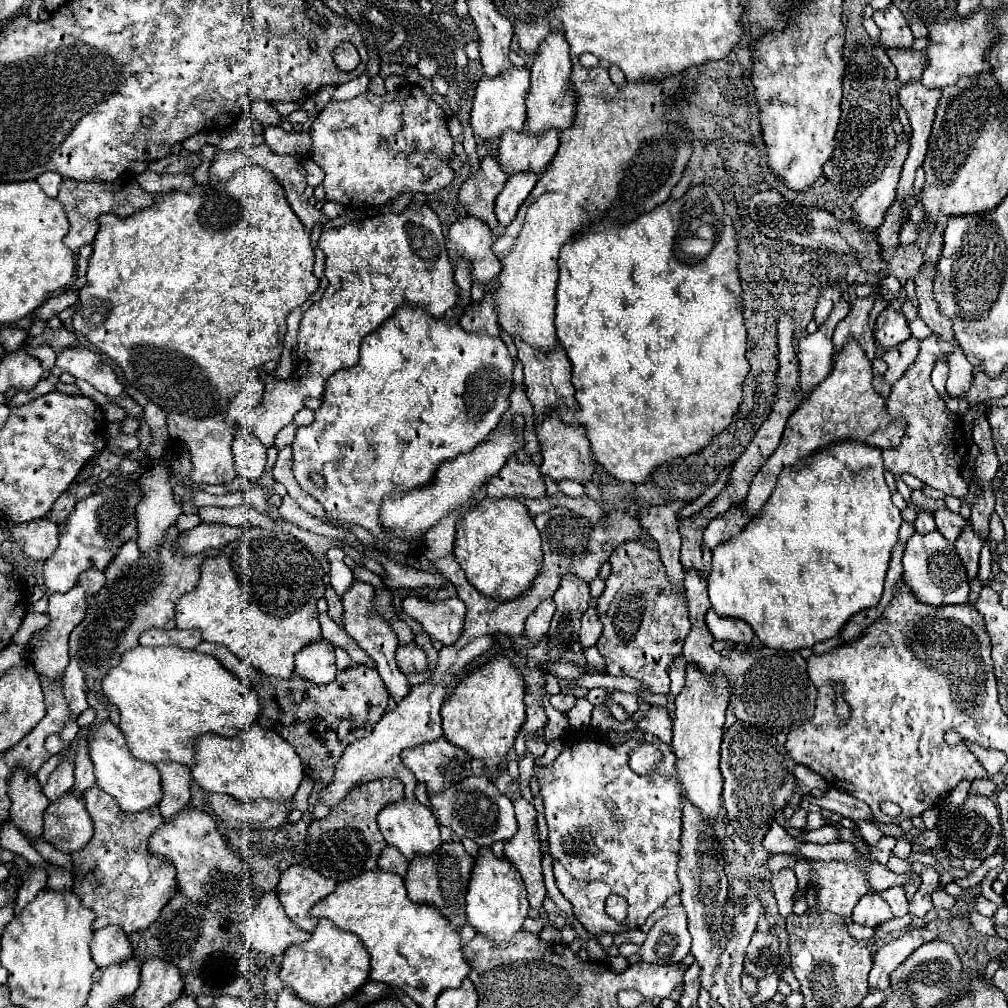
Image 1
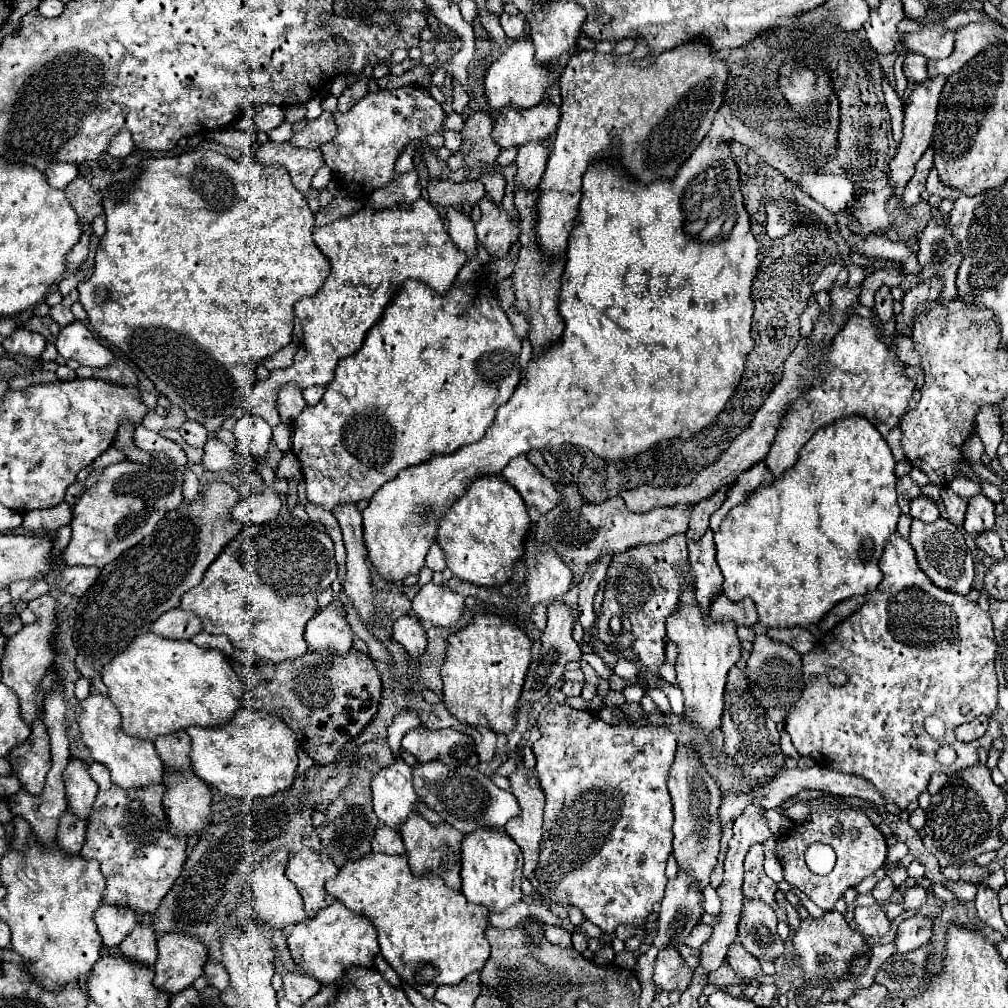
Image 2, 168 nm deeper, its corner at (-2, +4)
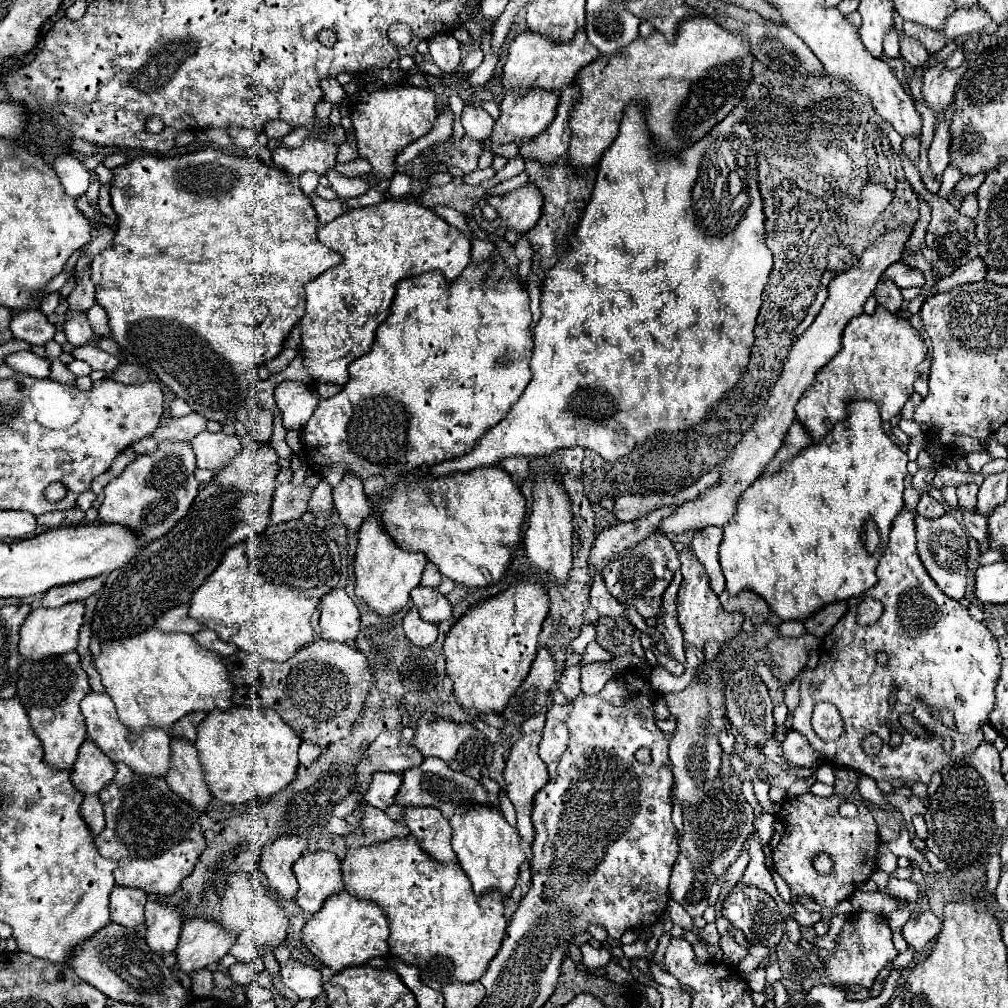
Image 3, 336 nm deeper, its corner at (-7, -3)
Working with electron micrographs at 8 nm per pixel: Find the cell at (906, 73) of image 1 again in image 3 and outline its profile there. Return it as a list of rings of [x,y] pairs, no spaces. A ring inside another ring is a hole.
[[[977,5],[971,9],[957,9],[939,31],[941,37],[947,39],[947,45],[953,45],[961,35],[971,31],[983,31],[991,23],[989,13],[981,11]]]

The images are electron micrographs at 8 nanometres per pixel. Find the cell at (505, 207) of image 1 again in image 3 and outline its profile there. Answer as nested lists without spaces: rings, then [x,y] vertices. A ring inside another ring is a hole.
[[[569,85],[565,89],[561,89],[559,93],[559,107],[557,107],[557,117],[551,123],[551,129],[543,131],[543,135],[539,135],[539,139],[533,139],[529,143],[523,143],[519,147],[521,157],[533,159],[537,163],[541,163],[543,167],[549,167],[553,163],[557,163],[559,159],[563,159],[567,155],[567,147],[569,147],[569,111],[573,107],[577,99],[577,91],[575,85]]]

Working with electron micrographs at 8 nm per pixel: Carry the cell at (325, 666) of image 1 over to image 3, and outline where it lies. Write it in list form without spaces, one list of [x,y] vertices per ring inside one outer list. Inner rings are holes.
[[[335,589],[321,599],[319,637],[325,641],[349,643],[359,633],[359,609],[343,589]]]

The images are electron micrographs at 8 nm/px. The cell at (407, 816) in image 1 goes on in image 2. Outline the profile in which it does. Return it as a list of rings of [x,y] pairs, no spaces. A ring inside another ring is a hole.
[[[402,758],[374,774],[372,804],[382,824],[400,830],[400,824],[408,818],[414,802],[418,802],[418,796],[412,786],[412,770]]]

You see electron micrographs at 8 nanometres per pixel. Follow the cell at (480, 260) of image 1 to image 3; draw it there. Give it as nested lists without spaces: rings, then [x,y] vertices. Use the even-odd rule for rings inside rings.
[[[525,185],[505,197],[487,197],[487,203],[499,213],[499,221],[503,229],[511,229],[517,235],[523,235],[531,227],[535,227],[539,215],[541,215],[541,203],[539,191],[535,187]]]

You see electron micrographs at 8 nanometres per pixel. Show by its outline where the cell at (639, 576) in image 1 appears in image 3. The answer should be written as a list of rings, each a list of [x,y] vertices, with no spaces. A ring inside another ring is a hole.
[[[653,533],[649,539],[639,543],[637,547],[631,547],[631,551],[625,551],[619,559],[611,561],[603,569],[603,579],[609,589],[609,593],[625,607],[633,607],[643,619],[655,617],[659,619],[663,615],[663,603],[661,597],[665,589],[669,587],[673,573],[681,567],[677,551],[667,535]]]

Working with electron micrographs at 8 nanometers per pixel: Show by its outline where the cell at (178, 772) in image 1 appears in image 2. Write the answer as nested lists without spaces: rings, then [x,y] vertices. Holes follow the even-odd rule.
[[[186,730],[182,732],[174,732],[170,736],[160,736],[158,740],[154,740],[156,750],[164,762],[166,768],[170,770],[186,770],[190,766],[190,736],[186,734]]]

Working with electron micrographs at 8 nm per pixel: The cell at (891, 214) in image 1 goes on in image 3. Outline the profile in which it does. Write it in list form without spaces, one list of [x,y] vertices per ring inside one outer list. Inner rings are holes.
[[[943,117],[939,119],[939,127],[935,129],[935,137],[929,147],[929,169],[935,177],[941,177],[949,165],[949,137],[949,123]]]

